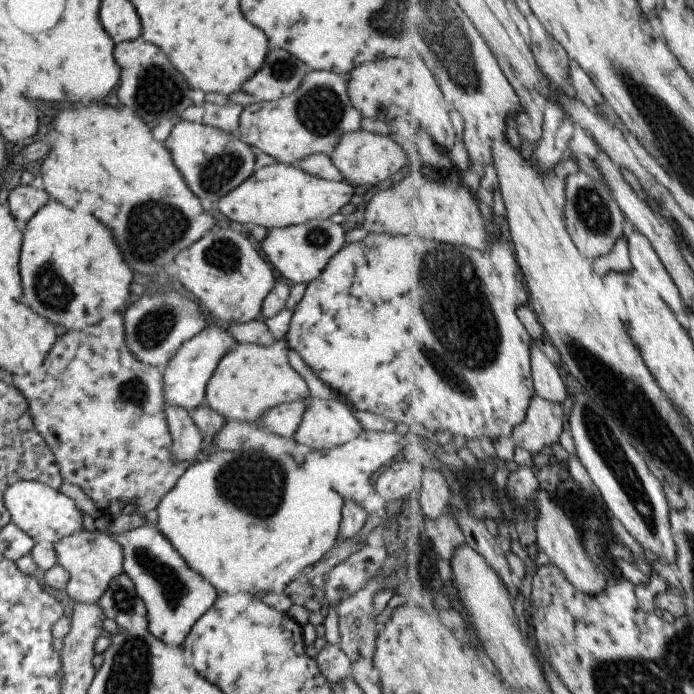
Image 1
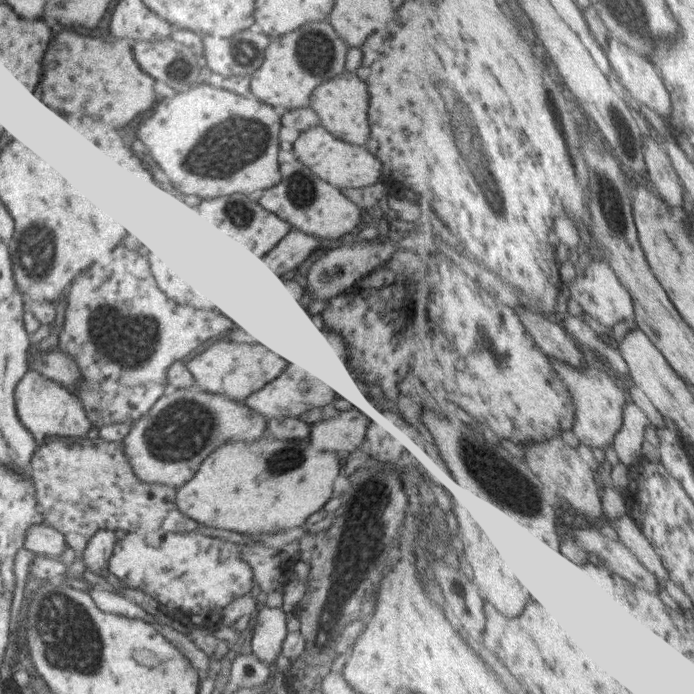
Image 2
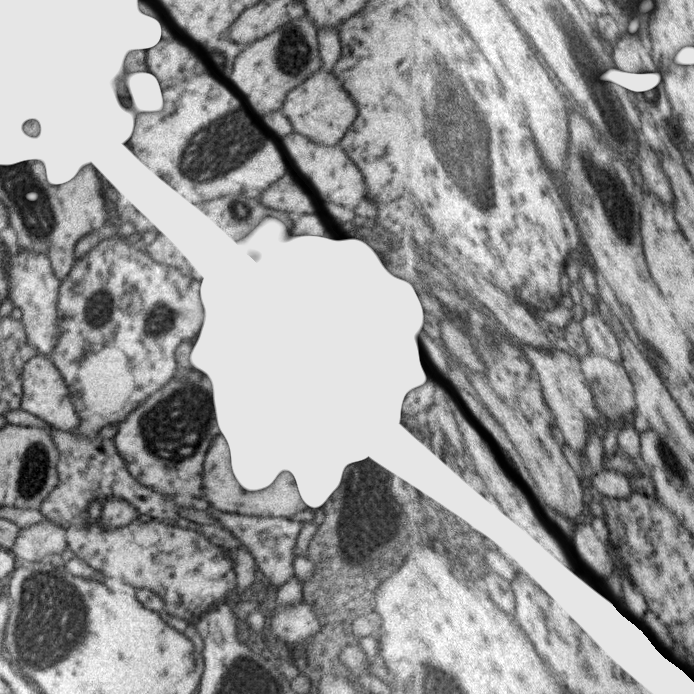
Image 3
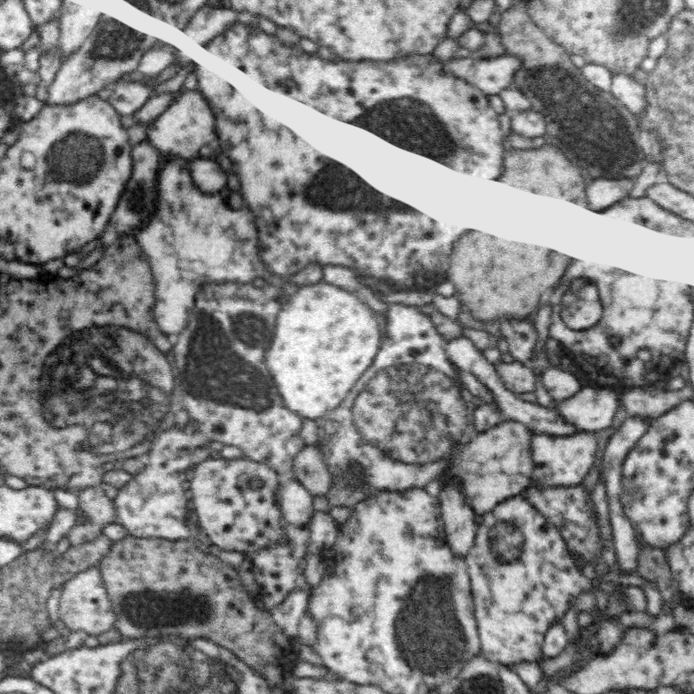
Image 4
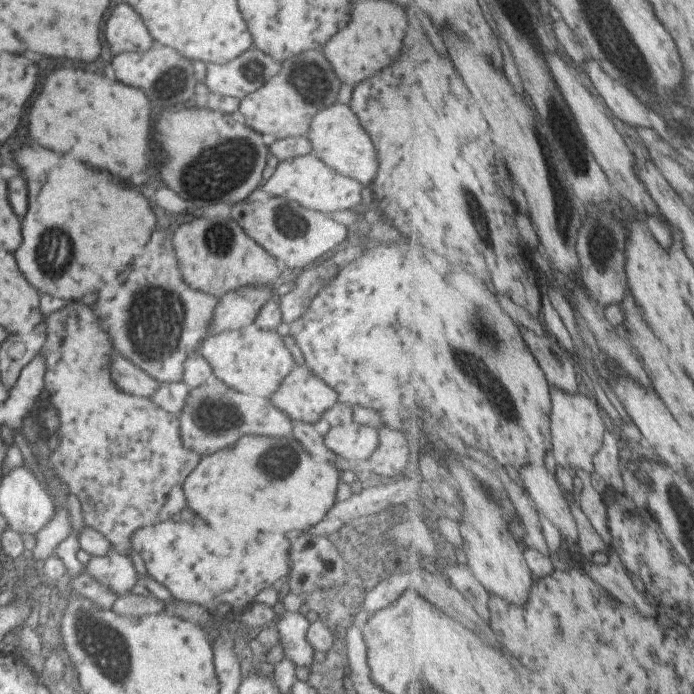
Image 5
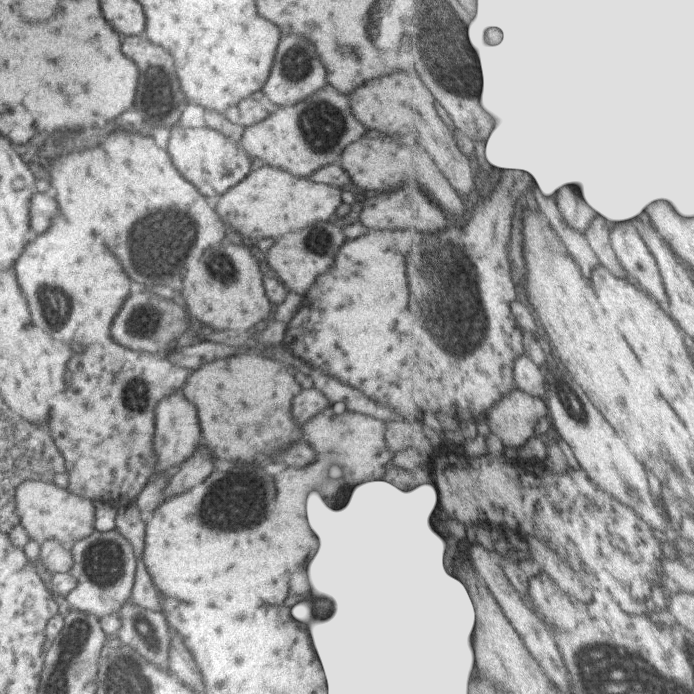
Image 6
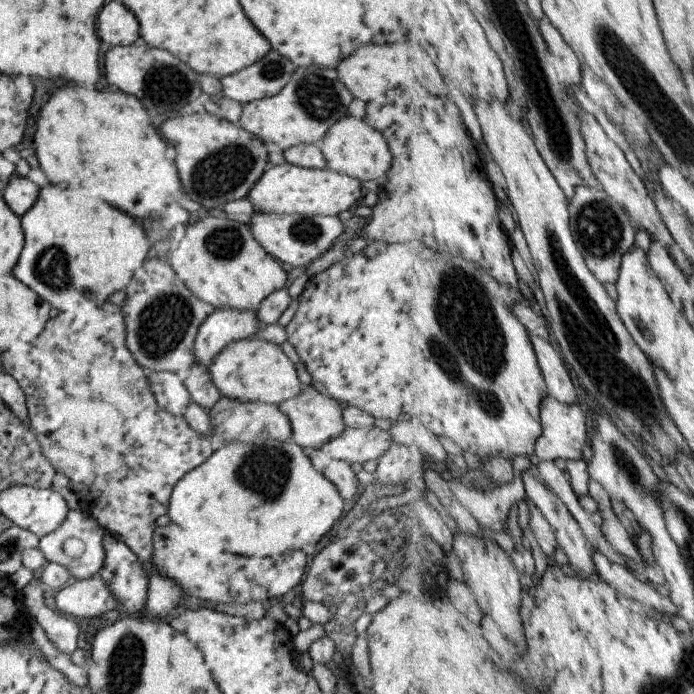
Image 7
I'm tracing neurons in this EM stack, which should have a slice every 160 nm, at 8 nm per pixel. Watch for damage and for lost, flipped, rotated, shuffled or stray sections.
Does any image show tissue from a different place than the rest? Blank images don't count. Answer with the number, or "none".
4

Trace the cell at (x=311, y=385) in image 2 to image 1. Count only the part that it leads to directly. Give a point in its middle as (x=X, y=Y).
(x=324, y=424)

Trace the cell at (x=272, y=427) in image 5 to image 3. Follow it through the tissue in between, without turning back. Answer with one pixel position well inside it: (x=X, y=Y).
(x=162, y=442)

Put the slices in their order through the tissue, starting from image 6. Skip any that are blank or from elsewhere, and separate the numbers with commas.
6, 1, 7, 5, 2, 3

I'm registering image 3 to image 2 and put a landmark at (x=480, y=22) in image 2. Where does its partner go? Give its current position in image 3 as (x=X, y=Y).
(x=473, y=28)

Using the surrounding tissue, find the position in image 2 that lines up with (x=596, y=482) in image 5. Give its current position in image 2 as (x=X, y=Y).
(x=614, y=462)

